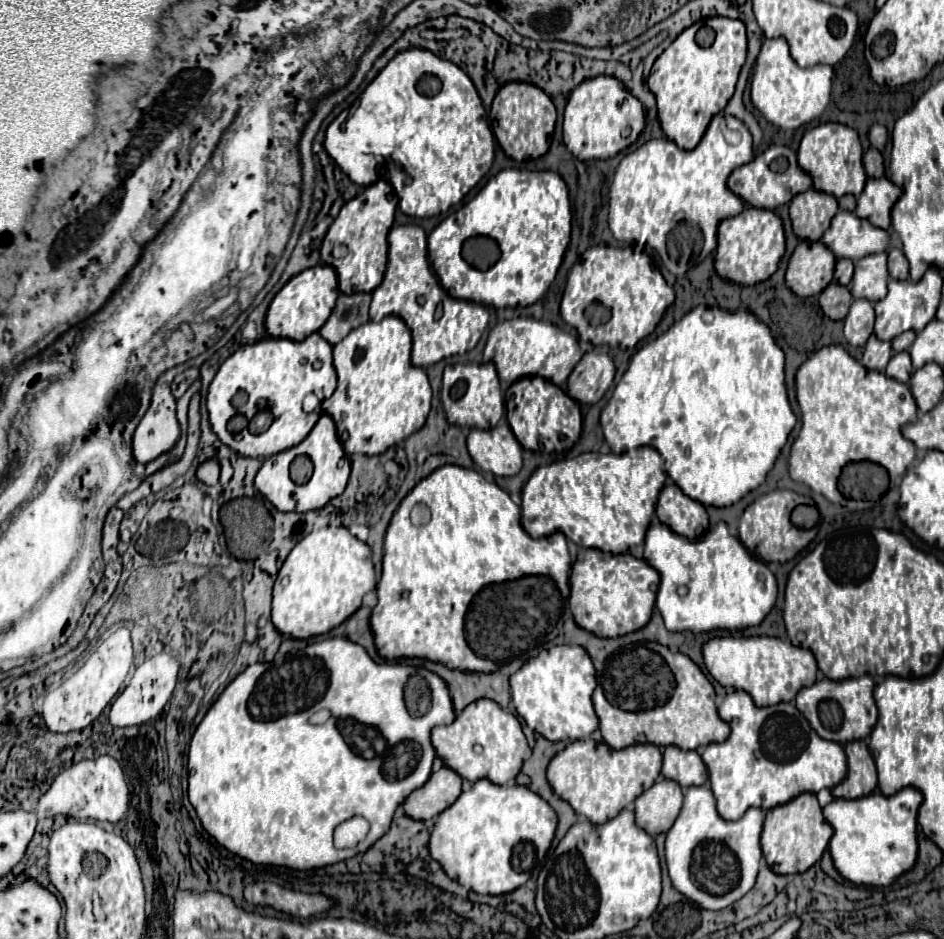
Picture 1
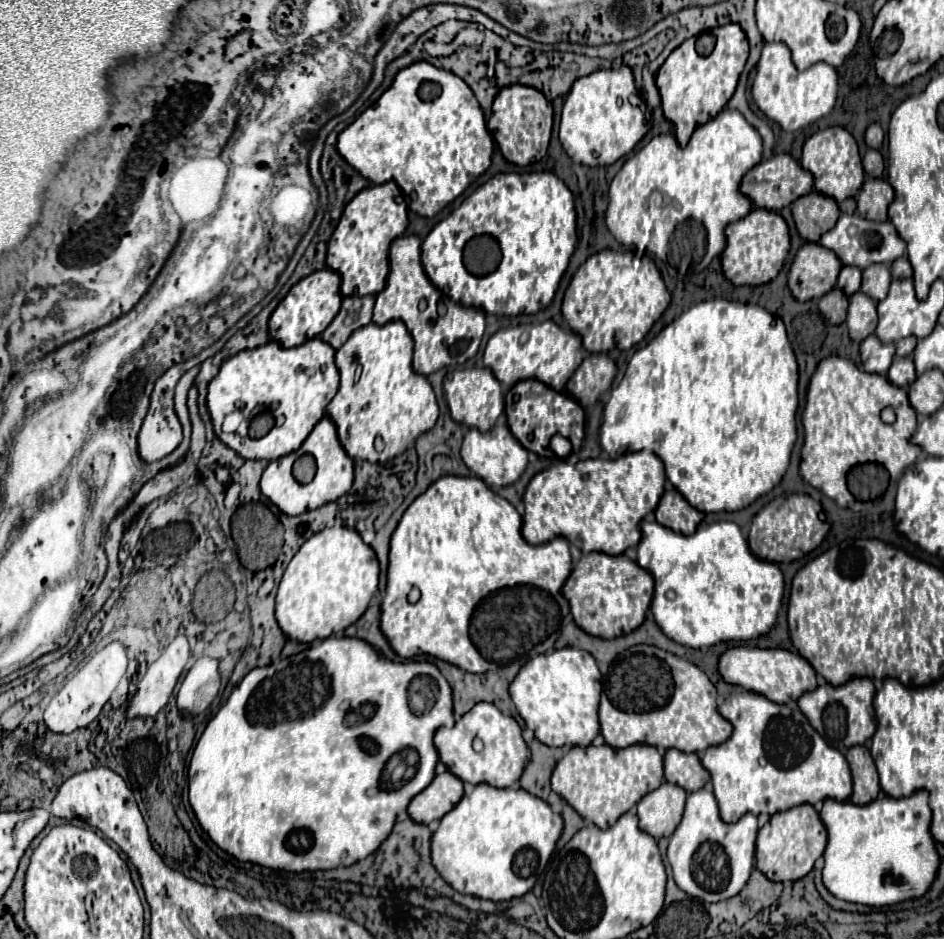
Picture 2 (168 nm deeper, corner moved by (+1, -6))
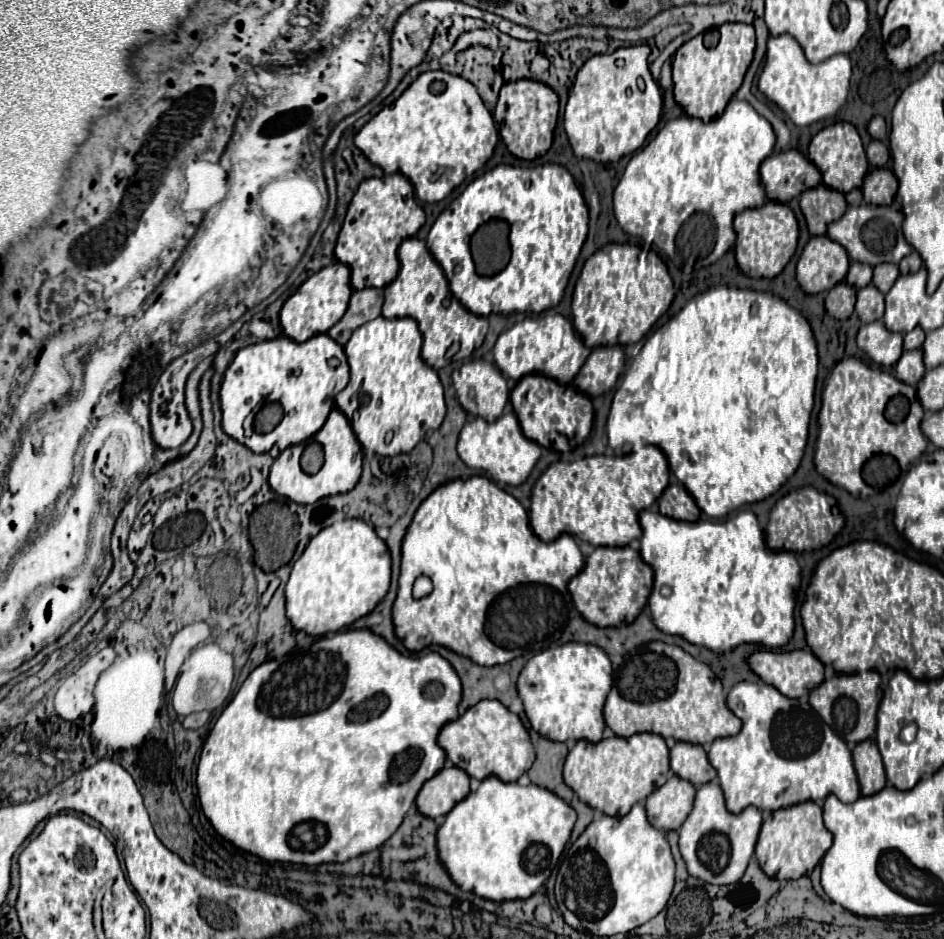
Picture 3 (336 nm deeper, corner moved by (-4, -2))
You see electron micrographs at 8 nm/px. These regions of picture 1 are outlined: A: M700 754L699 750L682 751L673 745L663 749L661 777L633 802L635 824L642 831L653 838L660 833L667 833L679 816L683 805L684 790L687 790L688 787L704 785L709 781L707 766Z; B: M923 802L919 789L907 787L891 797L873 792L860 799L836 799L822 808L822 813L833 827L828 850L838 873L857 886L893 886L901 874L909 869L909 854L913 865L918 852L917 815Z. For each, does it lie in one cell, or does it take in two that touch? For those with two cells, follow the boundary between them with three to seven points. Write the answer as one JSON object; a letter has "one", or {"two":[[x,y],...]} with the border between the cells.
{"A":{"two":[[661,777],[673,780],[683,790]]},"B":"one"}

